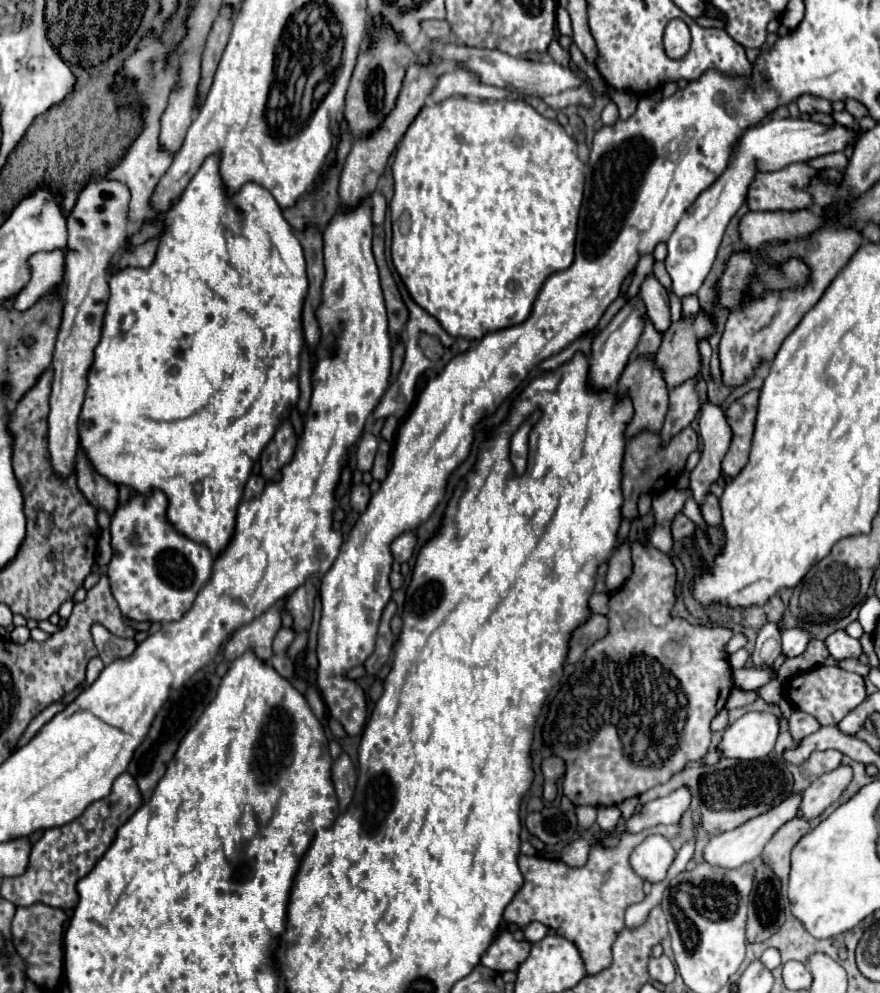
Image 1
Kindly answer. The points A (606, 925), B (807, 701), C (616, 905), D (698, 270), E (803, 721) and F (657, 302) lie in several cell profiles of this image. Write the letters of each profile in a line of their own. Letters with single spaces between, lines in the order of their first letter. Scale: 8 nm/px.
A C
B
D
E
F

